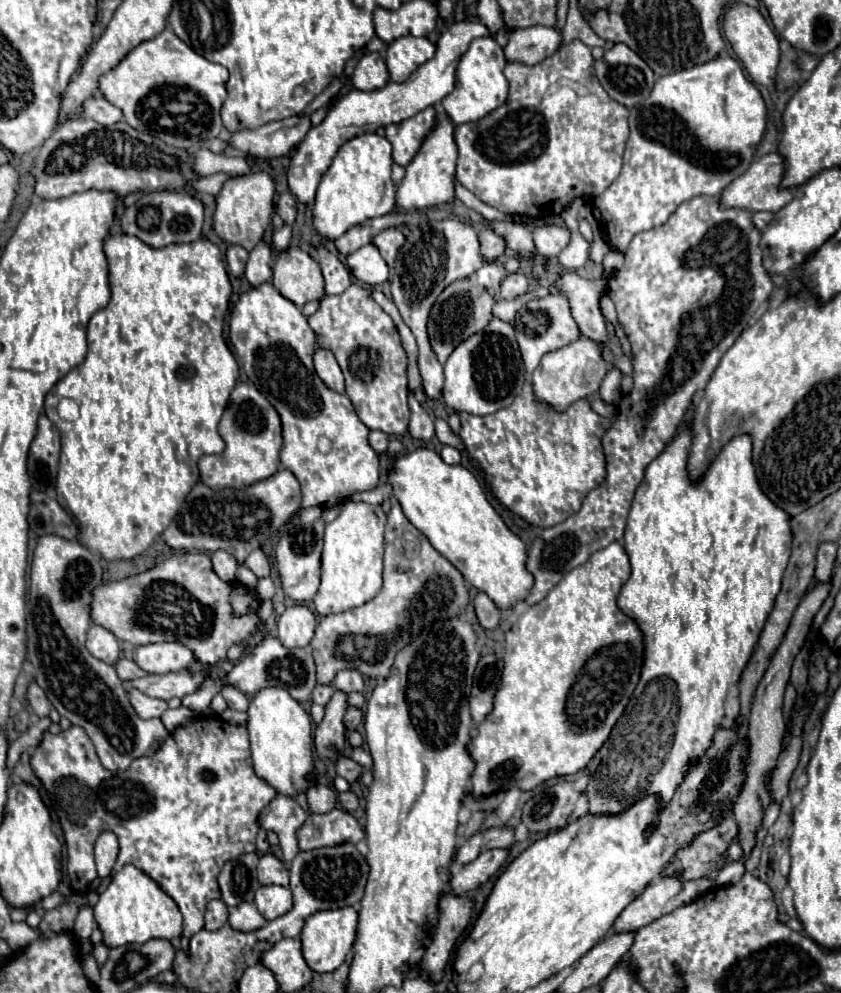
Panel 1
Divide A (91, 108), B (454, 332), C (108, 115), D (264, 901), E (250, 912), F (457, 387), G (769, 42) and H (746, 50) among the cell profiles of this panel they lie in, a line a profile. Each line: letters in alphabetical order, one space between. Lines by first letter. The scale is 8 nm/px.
A C
B
D
E
F
G H

